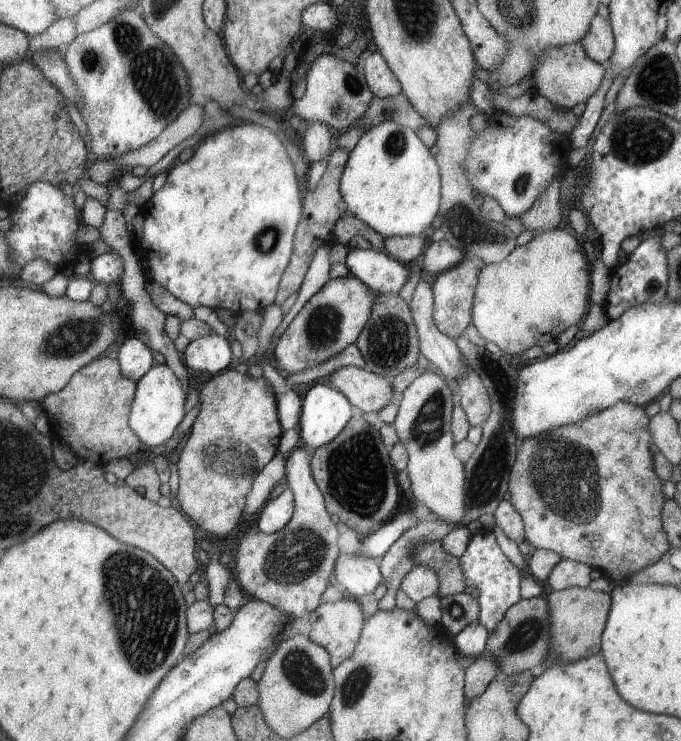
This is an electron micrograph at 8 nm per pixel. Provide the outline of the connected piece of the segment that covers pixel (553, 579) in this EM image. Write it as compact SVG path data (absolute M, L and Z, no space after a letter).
M562 559L552 570L548 584L554 591L570 587L588 587L593 568L575 560Z

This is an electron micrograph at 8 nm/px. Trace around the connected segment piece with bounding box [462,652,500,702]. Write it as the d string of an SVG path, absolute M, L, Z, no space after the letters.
M482 652L465 674L465 685L462 690L465 701L470 702L473 698L480 696L489 687L499 669L493 657L484 655Z

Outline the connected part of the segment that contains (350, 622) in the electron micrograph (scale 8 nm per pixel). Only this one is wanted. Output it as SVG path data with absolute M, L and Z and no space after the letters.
M349 596L336 603L321 604L314 612L311 612L308 620L306 634L320 646L323 646L331 656L331 665L338 667L350 659L355 652L360 638L362 638L363 624L367 621L361 606L355 598Z

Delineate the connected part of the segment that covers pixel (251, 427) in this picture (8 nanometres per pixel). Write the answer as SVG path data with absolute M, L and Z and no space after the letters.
M234 370L216 373L199 391L198 415L191 424L186 446L177 462L179 470L178 502L197 526L214 536L234 536L236 528L244 524L244 512L248 512L248 500L252 500L252 488L256 480L264 476L264 468L280 456L279 444L283 436L277 400L266 376L251 377Z

